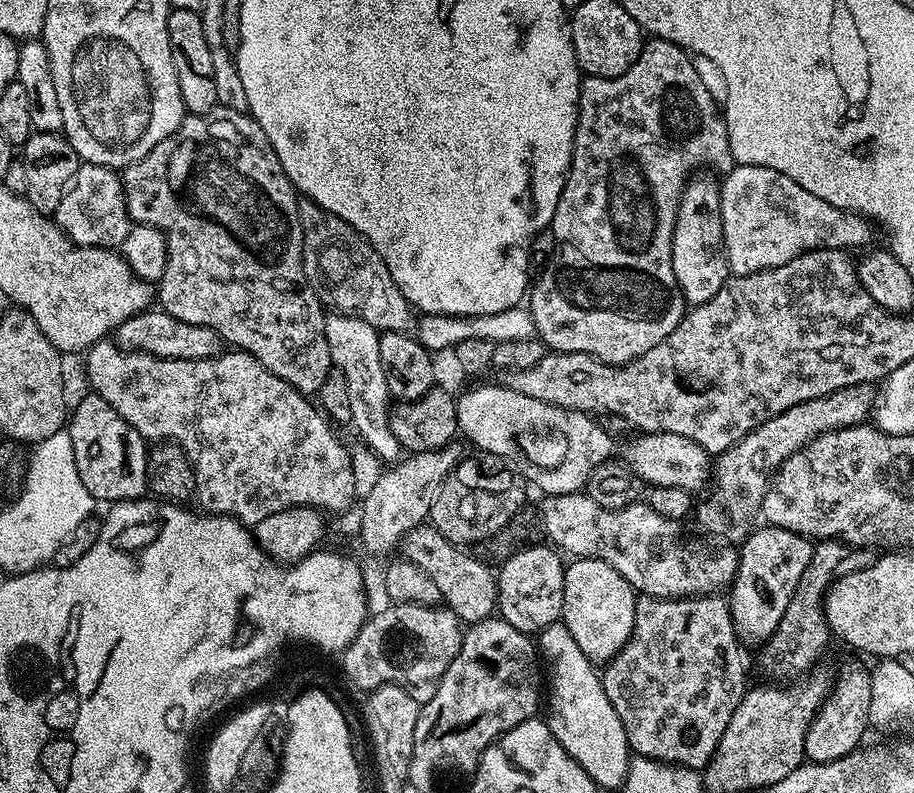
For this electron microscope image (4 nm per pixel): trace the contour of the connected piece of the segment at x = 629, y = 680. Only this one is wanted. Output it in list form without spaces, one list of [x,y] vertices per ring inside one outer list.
[[[719,595],[690,596],[678,600],[656,600],[653,596],[640,596],[636,602],[636,617],[634,630],[630,638],[622,646],[622,650],[614,659],[607,661],[602,668],[602,679],[606,698],[610,698],[610,706],[622,718],[622,726],[626,730],[628,747],[637,757],[644,757],[660,761],[663,764],[680,765],[683,768],[703,770],[708,767],[712,755],[718,750],[718,742],[730,726],[730,718],[734,718],[734,710],[738,710],[740,700],[744,697],[746,683],[744,684],[744,656],[740,653],[741,641],[732,625],[732,610],[727,599],[719,600]]]

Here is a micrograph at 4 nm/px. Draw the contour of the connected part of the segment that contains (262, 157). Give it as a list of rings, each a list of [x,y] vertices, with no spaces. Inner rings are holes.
[[[217,107],[211,112],[194,116],[185,115],[178,130],[170,138],[158,142],[146,158],[128,165],[123,169],[124,197],[128,214],[138,224],[149,224],[164,233],[168,243],[168,261],[164,277],[158,282],[158,304],[163,311],[182,322],[190,322],[198,326],[206,326],[219,334],[221,341],[228,340],[233,349],[248,352],[266,370],[270,370],[278,378],[282,378],[296,391],[312,398],[319,393],[320,387],[326,382],[328,373],[333,371],[330,346],[326,342],[326,324],[324,317],[326,309],[314,290],[308,284],[304,273],[304,255],[302,254],[302,226],[298,218],[298,193],[293,188],[286,170],[282,170],[282,162],[278,162],[278,154],[274,154],[274,146],[270,146],[270,138],[262,130],[258,121],[243,112],[232,112],[228,108]]]

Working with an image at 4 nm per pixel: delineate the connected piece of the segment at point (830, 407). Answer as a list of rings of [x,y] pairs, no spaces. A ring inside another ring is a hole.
[[[855,384],[834,394],[826,394],[822,398],[790,406],[790,410],[759,424],[733,448],[728,448],[715,457],[714,471],[710,476],[712,493],[709,494],[708,500],[702,501],[701,504],[699,501],[694,508],[694,521],[696,520],[697,526],[712,536],[721,536],[725,545],[743,544],[757,523],[756,516],[758,520],[761,515],[760,507],[768,481],[781,462],[788,460],[804,445],[825,432],[836,432],[839,428],[852,428],[855,424],[865,423],[877,399],[878,392],[873,385]]]

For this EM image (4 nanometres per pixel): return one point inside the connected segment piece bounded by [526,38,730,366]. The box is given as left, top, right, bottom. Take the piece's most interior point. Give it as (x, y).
(610, 293)

